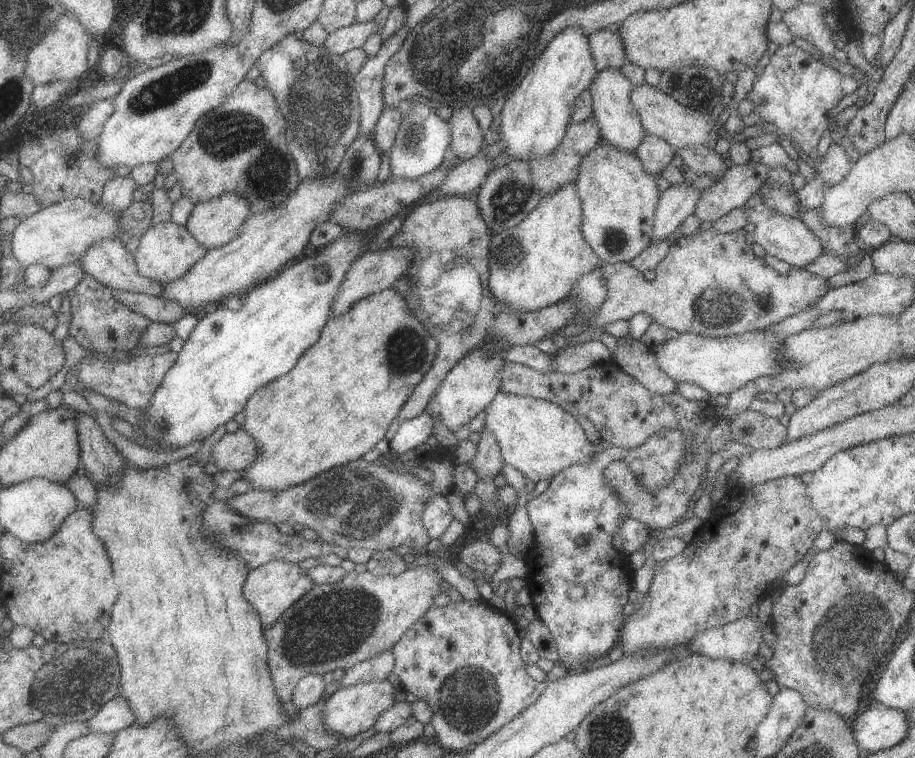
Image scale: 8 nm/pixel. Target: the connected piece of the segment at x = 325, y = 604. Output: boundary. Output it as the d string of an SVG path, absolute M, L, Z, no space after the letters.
M416 565L410 566L408 570L405 570L402 574L399 575L384 575L384 576L374 576L370 571L364 573L358 573L357 571L351 569L347 566L347 573L345 577L337 583L331 585L314 585L312 590L309 590L300 600L297 600L280 618L269 627L263 629L263 633L267 642L268 652L267 652L267 661L269 664L269 669L273 678L273 685L276 691L276 694L279 696L281 703L283 704L283 711L288 717L294 717L298 712L299 708L293 703L293 690L296 688L296 684L300 679L303 679L304 676L316 673L323 676L328 676L332 671L340 668L340 670L348 670L352 668L355 664L361 663L366 659L374 658L375 656L381 655L391 648L402 638L402 635L409 629L414 626L422 618L422 615L432 606L434 598L440 594L440 582L443 578L439 573L436 565Z

